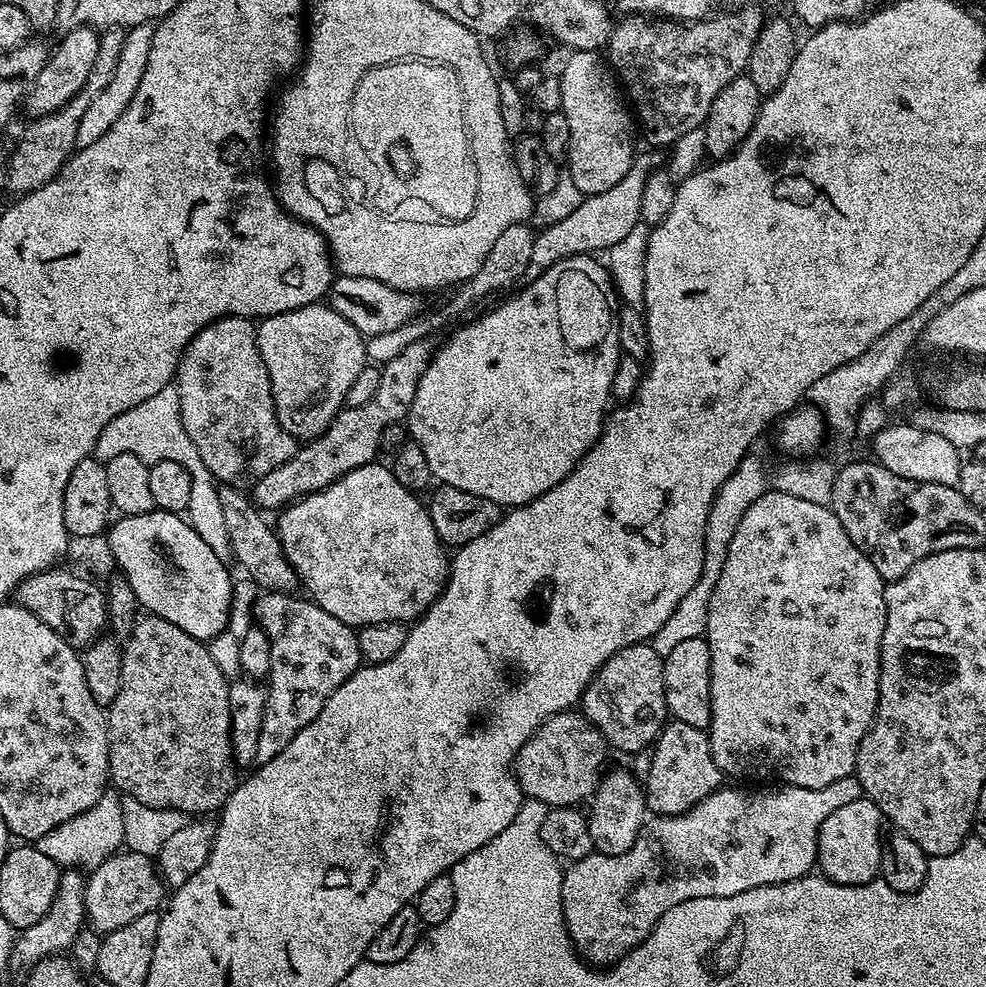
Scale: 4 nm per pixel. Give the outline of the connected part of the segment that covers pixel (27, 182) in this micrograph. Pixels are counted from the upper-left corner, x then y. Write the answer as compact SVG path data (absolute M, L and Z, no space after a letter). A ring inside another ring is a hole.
M105 29L100 35L98 56L95 58L94 66L91 67L82 90L58 111L37 117L30 122L32 124L23 134L20 144L9 155L8 174L4 182L7 187L9 186L12 191L16 192L15 195L20 196L34 189L40 189L46 182L52 181L77 149L78 124L94 97L112 81L120 52L122 52L124 35L123 29Z

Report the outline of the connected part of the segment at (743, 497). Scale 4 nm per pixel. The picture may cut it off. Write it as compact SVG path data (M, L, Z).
M755 454L745 456L744 461L734 470L734 474L730 474L730 478L726 478L726 482L721 484L720 491L716 494L716 501L713 502L710 514L706 518L702 574L698 578L698 582L694 582L693 588L686 593L686 598L682 598L682 602L678 602L678 607L674 609L674 614L670 614L670 618L666 618L666 626L662 626L662 630L658 630L658 634L654 634L650 641L652 648L659 656L668 656L670 650L674 650L674 646L687 642L689 638L698 638L707 633L710 598L714 594L714 586L718 586L718 574L722 574L722 566L726 562L726 554L728 553L728 544L734 538L734 530L738 530L738 522L742 522L742 514L746 514L746 510L750 510L750 506L765 490L766 472L764 476L764 464Z

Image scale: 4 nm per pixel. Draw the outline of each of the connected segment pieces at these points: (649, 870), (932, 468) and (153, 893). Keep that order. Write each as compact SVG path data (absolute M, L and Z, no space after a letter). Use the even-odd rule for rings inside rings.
M855 775L842 778L838 782L830 782L825 788L803 788L793 784L780 784L776 788L772 786L756 786L753 792L743 792L740 788L727 788L721 786L712 792L702 802L698 802L690 810L686 810L681 816L657 816L645 819L644 825L640 827L638 838L626 854L607 856L601 852L593 851L591 856L569 863L566 868L566 879L562 882L562 898L564 899L564 921L568 927L568 933L572 939L573 946L581 957L592 966L611 966L621 960L627 952L634 950L654 930L658 918L670 910L670 906L678 906L678 902L690 902L690 898L726 898L730 894L742 894L746 890L754 890L758 886L770 886L771 884L785 884L791 880L801 880L803 876L809 875L817 867L816 851L818 850L818 830L822 822L838 806L846 802L854 802L861 799L860 784Z
M911 422L892 424L889 428L882 429L872 440L872 452L875 463L890 470L890 474L898 478L910 478L914 482L934 482L942 486L954 486L958 482L962 463L961 449L955 448L938 434L926 434L926 430L918 430L918 426Z
M121 850L115 856L106 858L102 866L91 869L86 876L84 915L87 923L101 934L118 930L118 926L126 926L126 922L134 922L134 918L142 914L157 911L165 900L166 885L153 857L137 852Z

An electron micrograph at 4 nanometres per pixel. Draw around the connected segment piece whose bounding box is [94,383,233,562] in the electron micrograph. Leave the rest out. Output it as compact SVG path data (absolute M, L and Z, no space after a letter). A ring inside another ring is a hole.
M175 383L167 384L158 394L146 398L146 402L138 402L126 414L118 414L102 430L102 434L96 443L95 459L107 462L110 458L118 458L118 454L129 452L145 462L157 460L169 460L170 462L182 462L190 474L190 506L186 513L186 519L193 530L218 554L218 558L228 562L233 559L230 546L230 534L226 534L226 518L222 514L222 501L218 498L218 481L210 474L206 462L194 450L194 442L190 442L190 434L186 434L186 426L182 426L182 414L178 406L178 390Z

